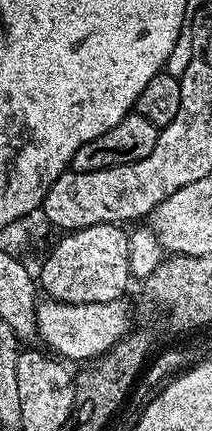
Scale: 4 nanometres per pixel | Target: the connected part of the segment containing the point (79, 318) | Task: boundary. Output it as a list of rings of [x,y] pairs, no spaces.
[[[43,299],[35,307],[35,328],[38,336],[40,338],[43,336],[44,343],[48,345],[46,348],[52,354],[58,355],[68,362],[86,363],[101,353],[107,353],[120,338],[124,337],[126,333],[132,332],[131,309],[125,302],[126,300],[120,299],[109,303],[65,303],[64,301]]]

